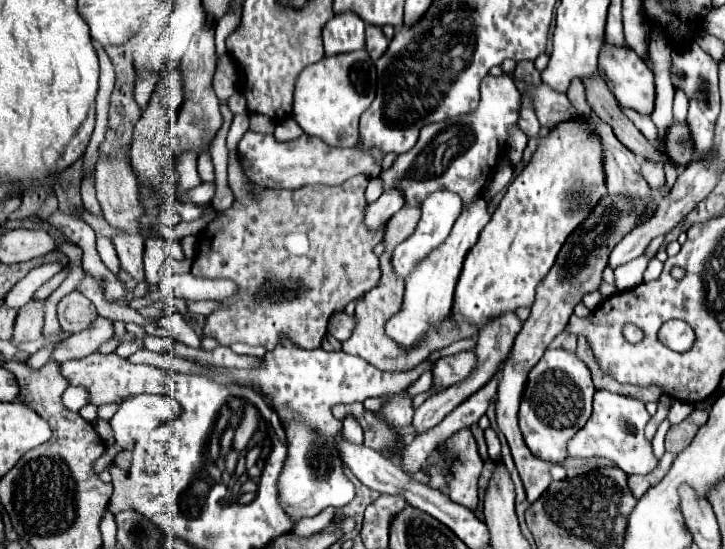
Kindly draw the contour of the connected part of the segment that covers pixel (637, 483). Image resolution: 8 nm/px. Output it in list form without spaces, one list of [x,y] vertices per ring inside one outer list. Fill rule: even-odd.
[[[665,453],[663,459],[659,461],[659,467],[657,467],[655,471],[651,471],[651,473],[647,473],[647,475],[631,475],[631,477],[629,477],[629,489],[631,489],[631,493],[633,493],[637,499],[641,499],[643,493],[647,491],[647,487],[653,487],[655,483],[659,483],[659,481],[665,477],[665,473],[669,471],[671,463],[673,463],[673,455]]]

